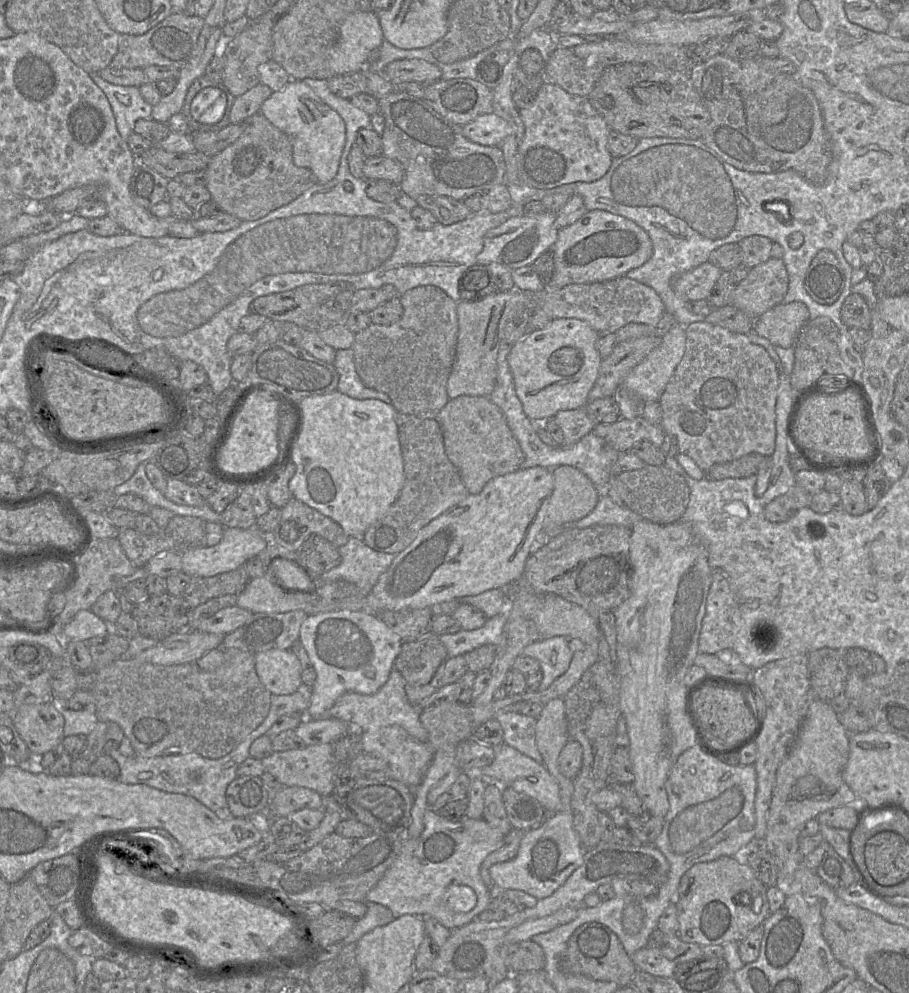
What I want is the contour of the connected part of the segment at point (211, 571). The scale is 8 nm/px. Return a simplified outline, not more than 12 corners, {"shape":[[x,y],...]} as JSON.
{"shape":[[257,526],[226,527],[214,546],[181,551],[182,572],[233,571],[266,548]]}

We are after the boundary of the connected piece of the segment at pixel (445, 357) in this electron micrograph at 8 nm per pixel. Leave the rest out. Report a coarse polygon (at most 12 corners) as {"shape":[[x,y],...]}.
{"shape":[[434,285],[355,334],[356,371],[397,412],[450,399],[457,303]]}

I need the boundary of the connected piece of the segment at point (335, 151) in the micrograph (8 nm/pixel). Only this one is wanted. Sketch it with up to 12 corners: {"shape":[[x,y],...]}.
{"shape":[[290,80],[260,113],[290,138],[316,184],[336,176],[345,123]]}

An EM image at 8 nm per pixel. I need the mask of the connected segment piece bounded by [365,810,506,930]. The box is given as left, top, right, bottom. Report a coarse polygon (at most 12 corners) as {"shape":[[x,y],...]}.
{"shape":[[429,810],[365,903],[449,930],[492,899],[480,867],[505,836]]}

